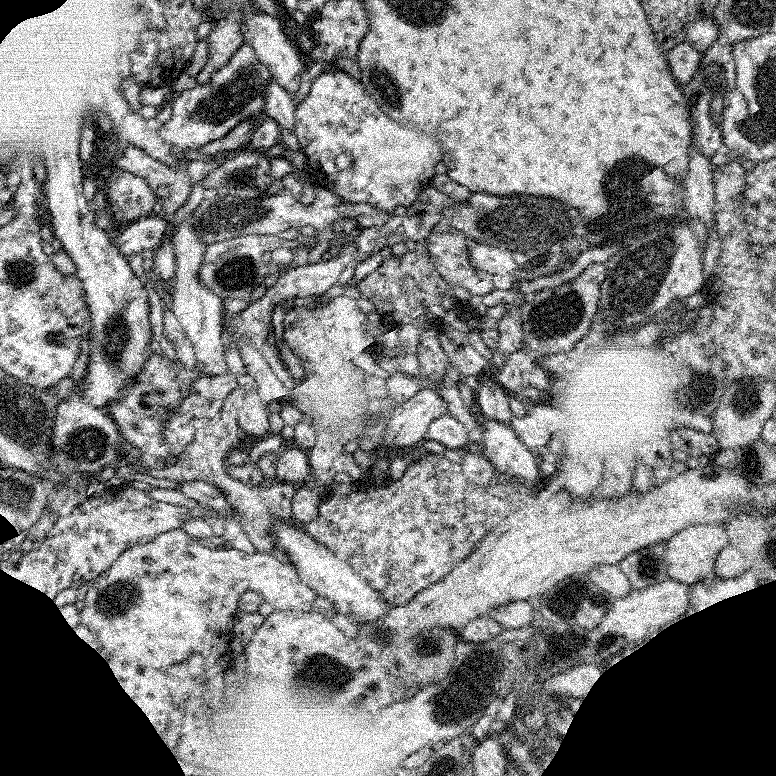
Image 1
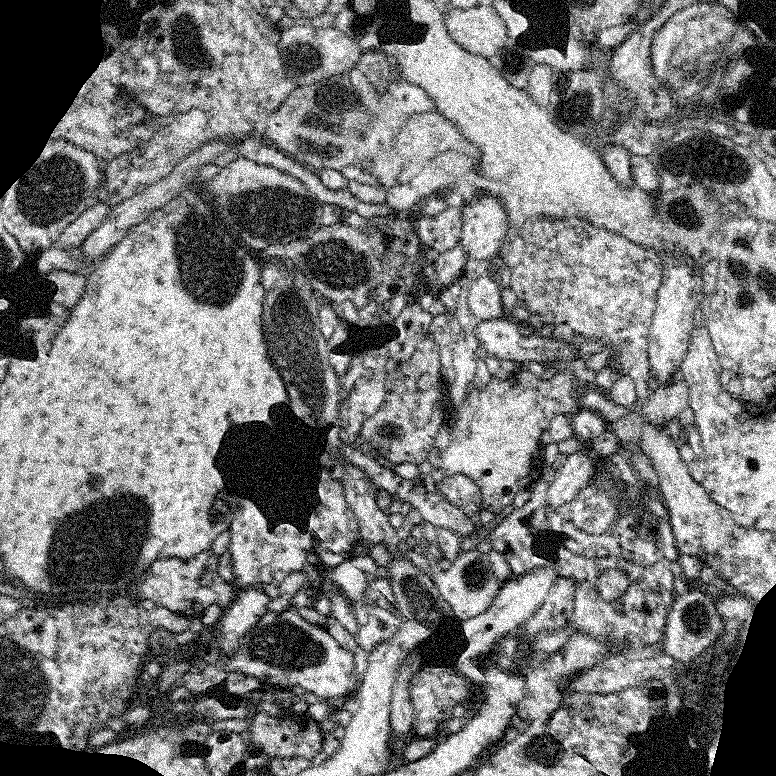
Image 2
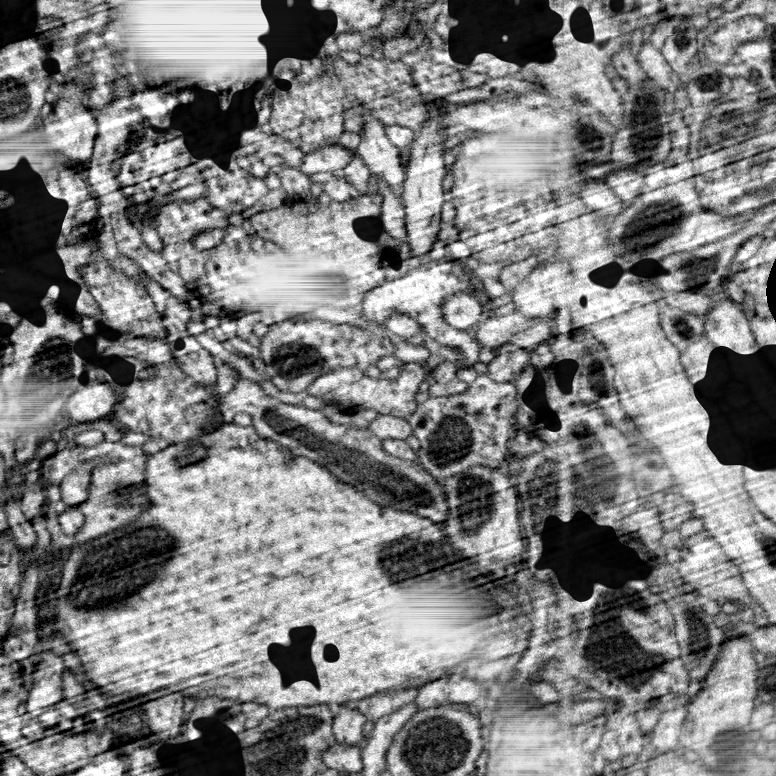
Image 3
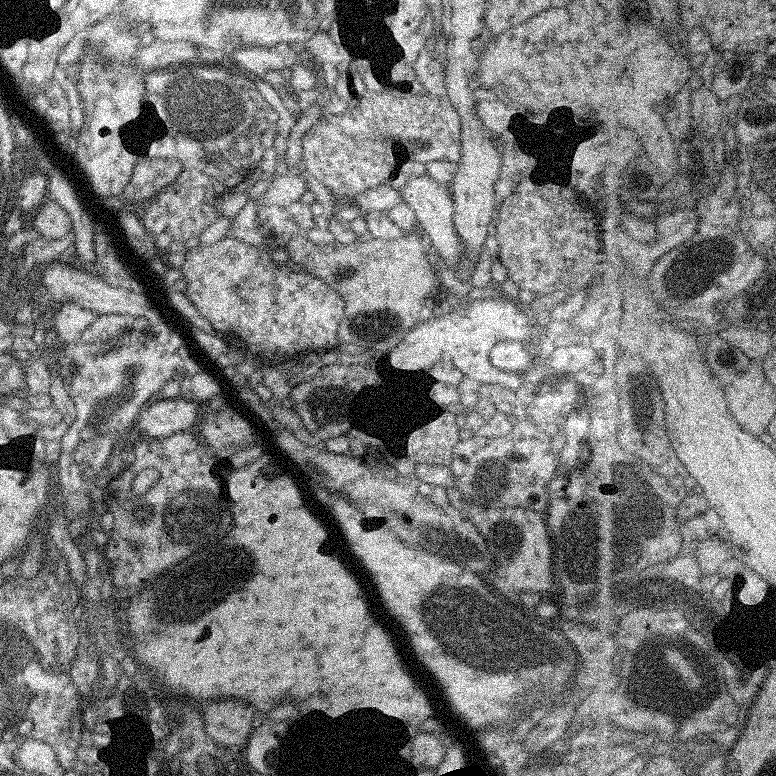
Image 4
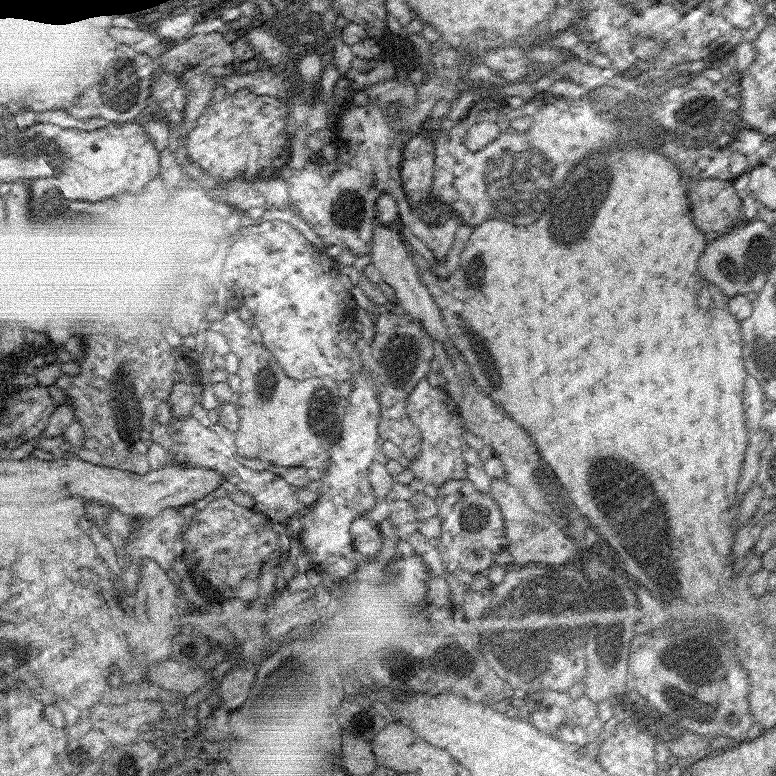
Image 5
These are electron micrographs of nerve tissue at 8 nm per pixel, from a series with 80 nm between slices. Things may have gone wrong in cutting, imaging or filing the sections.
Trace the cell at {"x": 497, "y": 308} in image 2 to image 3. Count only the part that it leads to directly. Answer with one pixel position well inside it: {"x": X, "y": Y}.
{"x": 462, "y": 311}

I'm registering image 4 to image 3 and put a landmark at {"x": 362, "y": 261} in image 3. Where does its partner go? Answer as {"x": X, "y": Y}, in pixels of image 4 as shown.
{"x": 406, "y": 302}

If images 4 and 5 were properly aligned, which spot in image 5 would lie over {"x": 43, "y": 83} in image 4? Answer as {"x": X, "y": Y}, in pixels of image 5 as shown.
{"x": 51, "y": 102}

